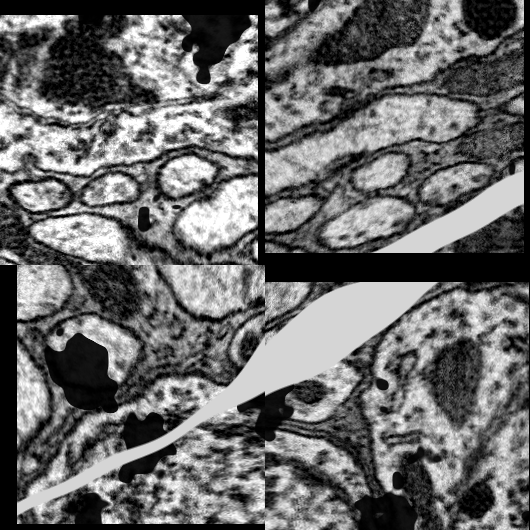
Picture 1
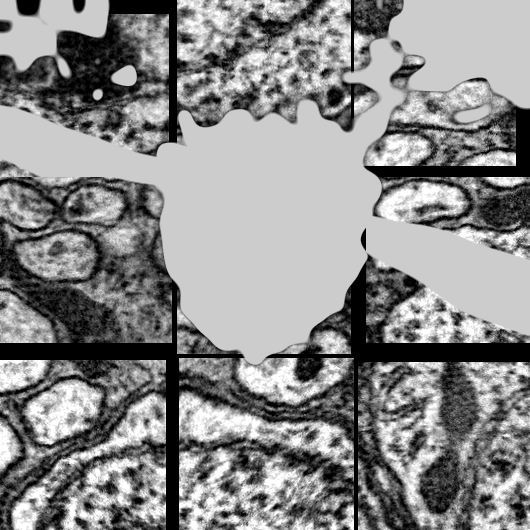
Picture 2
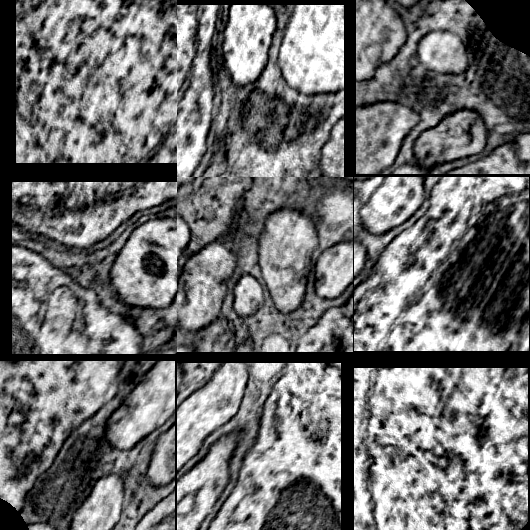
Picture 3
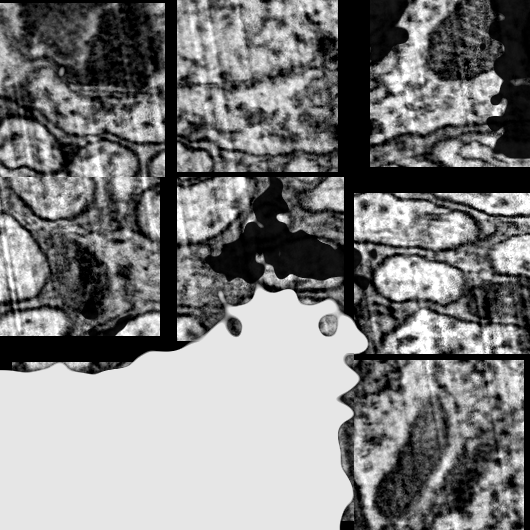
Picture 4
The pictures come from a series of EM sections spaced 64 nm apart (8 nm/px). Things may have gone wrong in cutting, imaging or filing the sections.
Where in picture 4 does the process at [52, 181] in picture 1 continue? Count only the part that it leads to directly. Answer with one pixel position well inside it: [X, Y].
[19, 142]

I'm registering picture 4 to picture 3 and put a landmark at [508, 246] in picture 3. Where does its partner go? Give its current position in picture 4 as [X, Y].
[96, 47]

